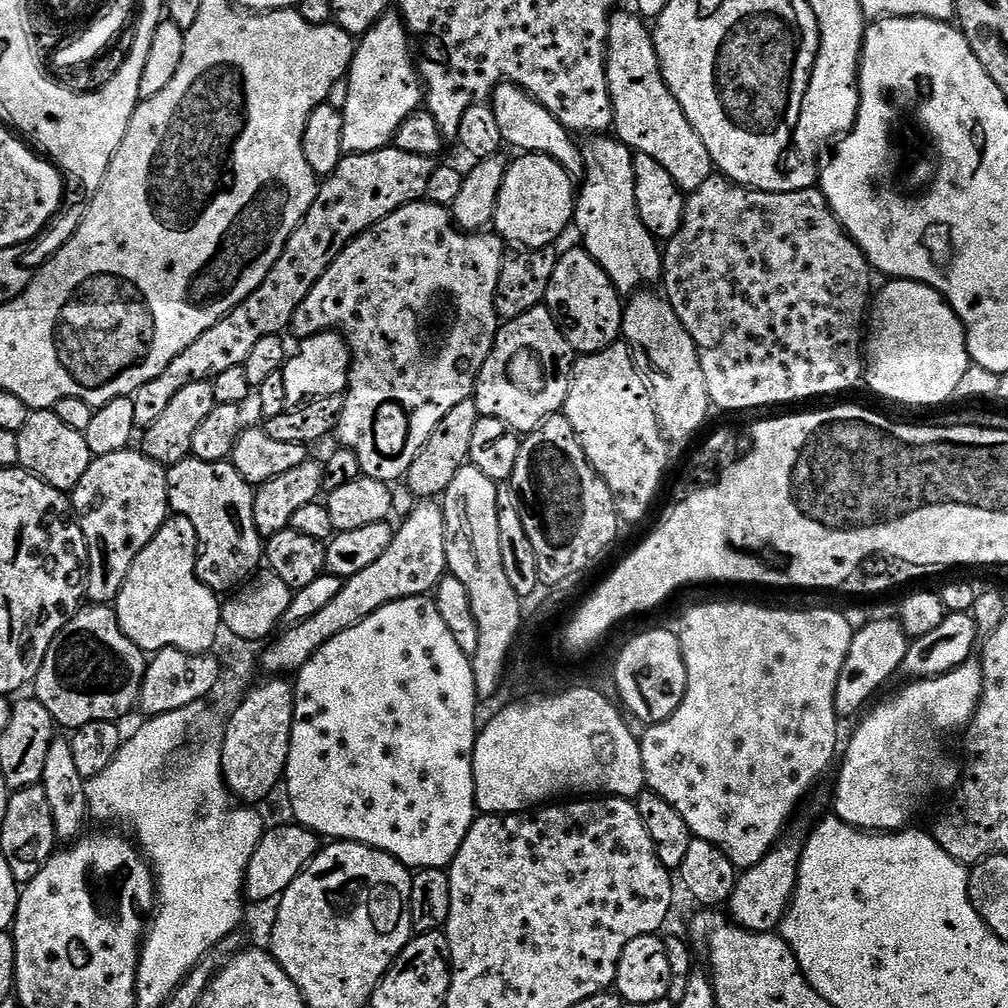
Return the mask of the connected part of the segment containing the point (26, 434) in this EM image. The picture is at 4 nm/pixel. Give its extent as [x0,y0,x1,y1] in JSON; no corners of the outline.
[16,410,94,494]

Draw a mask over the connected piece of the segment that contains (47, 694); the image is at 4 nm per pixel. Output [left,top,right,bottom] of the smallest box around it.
[34,604,148,730]

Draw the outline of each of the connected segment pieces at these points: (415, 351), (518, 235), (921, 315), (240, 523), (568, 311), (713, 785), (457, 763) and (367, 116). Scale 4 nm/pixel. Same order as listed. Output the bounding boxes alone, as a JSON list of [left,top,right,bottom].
[[290,202,502,482],[491,154,574,250],[863,279,970,408],[167,458,262,594],[546,246,624,353],[640,604,853,870],[282,595,478,870],[342,10,426,153]]

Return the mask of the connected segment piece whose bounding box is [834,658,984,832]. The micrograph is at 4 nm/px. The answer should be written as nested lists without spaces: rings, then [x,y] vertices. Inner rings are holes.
[[[973,658],[950,670],[950,674],[942,674],[932,680],[914,680],[905,685],[889,700],[881,699],[859,721],[861,724],[849,738],[848,749],[845,752],[843,749],[839,761],[834,815],[866,832],[903,829],[907,825],[904,823],[912,816],[908,804],[931,792],[955,789],[961,783],[961,769],[959,772],[954,761],[935,752],[928,743],[939,732],[963,729],[972,719],[984,689],[984,675],[979,659]]]

